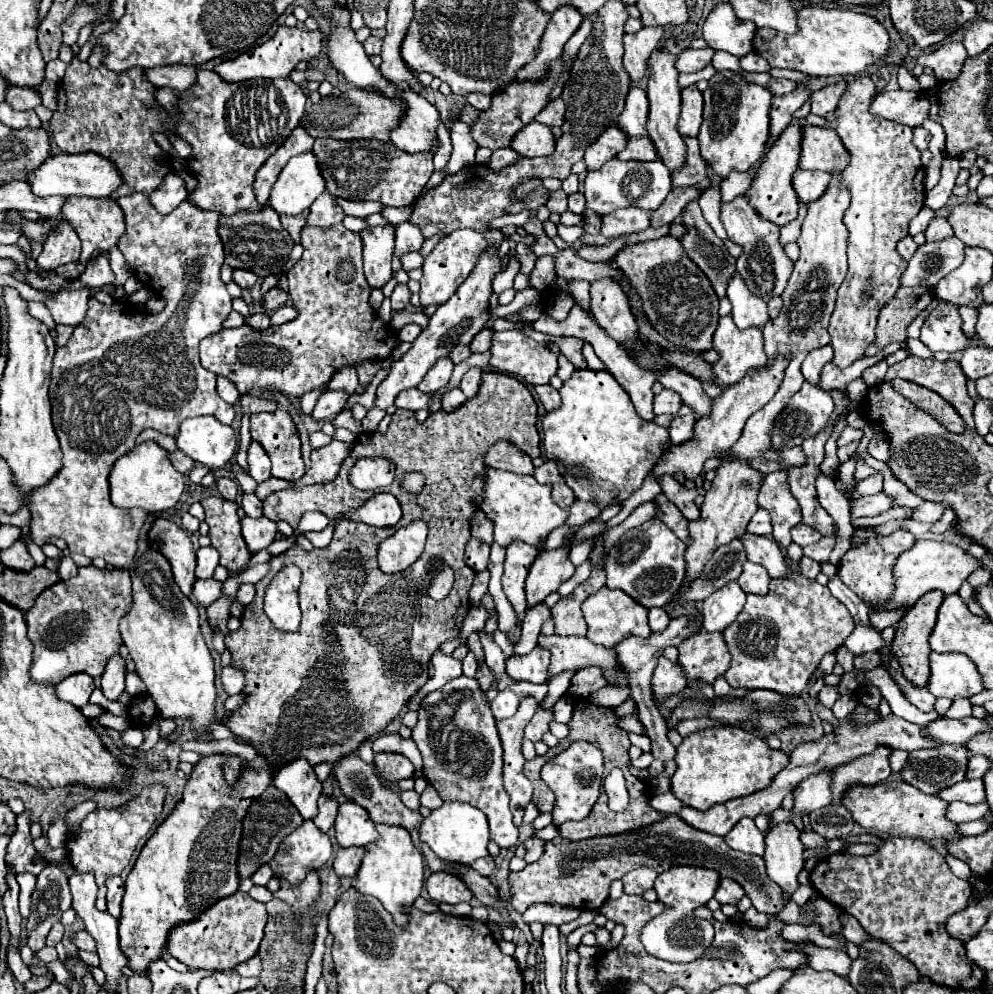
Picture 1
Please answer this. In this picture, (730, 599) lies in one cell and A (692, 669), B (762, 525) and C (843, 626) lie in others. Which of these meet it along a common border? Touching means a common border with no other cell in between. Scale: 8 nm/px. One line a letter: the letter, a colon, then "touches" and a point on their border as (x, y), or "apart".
A: touches (712, 632)
B: apart
C: touches (737, 614)

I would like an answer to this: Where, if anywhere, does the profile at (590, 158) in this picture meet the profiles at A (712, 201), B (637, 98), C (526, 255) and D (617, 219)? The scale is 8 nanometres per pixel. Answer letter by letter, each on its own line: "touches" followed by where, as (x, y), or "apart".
A: apart
B: touches (623, 129)
C: apart
D: apart

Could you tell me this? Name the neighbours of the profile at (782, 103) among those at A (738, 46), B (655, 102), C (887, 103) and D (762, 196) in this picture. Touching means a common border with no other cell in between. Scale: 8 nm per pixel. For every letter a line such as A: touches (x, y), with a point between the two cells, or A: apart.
A: apart
B: apart
C: apart
D: touches (776, 140)

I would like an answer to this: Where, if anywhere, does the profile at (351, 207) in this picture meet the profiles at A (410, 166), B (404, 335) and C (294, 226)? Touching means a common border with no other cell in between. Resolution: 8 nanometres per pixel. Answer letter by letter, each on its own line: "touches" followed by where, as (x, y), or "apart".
A: touches (359, 200)
B: apart
C: apart

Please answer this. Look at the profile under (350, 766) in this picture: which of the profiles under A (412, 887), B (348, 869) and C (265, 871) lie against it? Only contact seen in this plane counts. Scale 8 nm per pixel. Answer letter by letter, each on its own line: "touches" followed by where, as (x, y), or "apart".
A: touches (394, 825)
B: apart
C: apart

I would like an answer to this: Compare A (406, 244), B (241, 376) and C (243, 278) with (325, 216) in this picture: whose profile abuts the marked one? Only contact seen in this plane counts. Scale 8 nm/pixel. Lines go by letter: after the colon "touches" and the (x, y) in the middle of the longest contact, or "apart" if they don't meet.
A: apart
B: touches (323, 227)
C: apart

